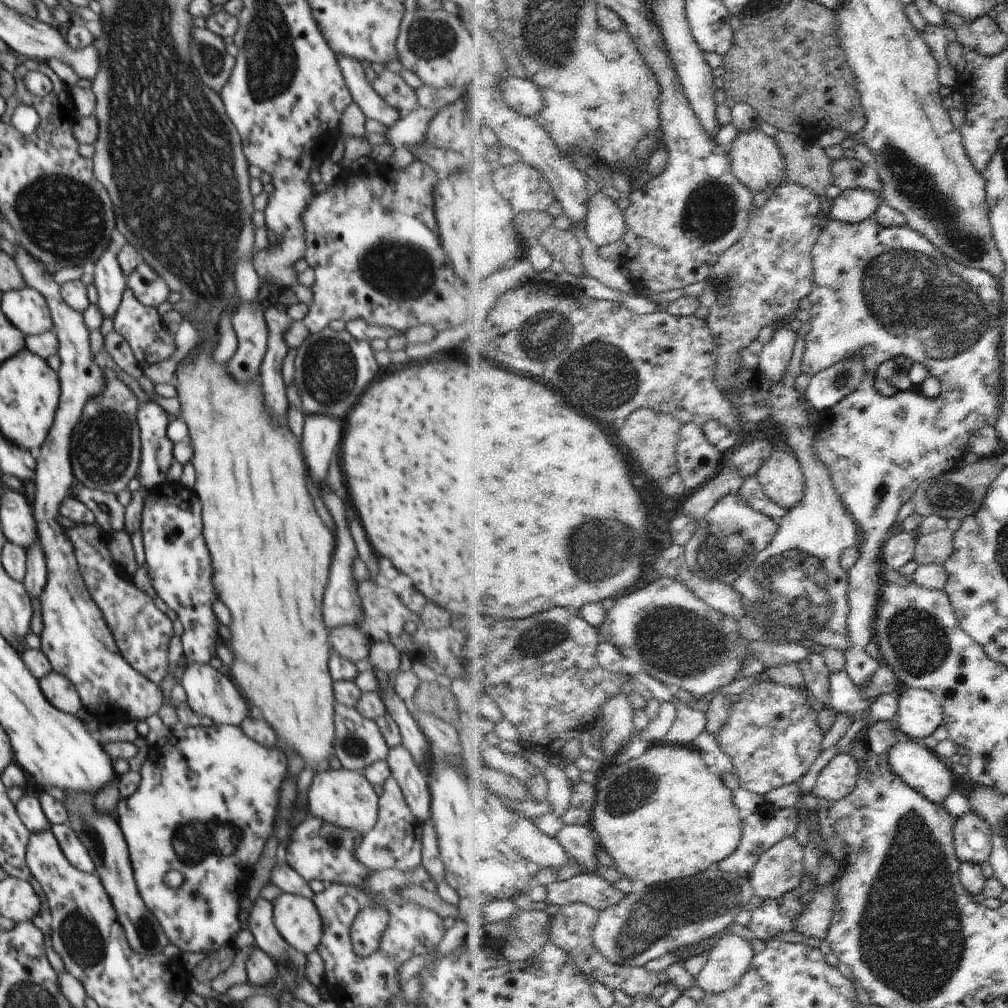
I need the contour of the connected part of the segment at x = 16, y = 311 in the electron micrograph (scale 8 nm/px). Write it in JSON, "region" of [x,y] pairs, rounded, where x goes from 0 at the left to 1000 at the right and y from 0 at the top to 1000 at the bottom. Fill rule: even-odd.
{"region":[[[32,285],[6,289],[1,305],[9,318],[24,332],[41,332],[53,327],[53,315],[46,297]]]}

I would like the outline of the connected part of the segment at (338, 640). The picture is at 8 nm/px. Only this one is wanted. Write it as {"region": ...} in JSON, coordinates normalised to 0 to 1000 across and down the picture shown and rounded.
{"region":[[[337,620],[329,625],[329,643],[347,657],[365,653],[369,635],[355,621]]]}

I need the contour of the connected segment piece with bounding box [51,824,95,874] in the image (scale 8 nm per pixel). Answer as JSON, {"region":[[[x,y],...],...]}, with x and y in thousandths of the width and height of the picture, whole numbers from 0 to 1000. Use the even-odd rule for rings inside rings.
{"region":[[[52,818],[51,824],[59,835],[63,849],[65,849],[71,859],[87,867],[94,865],[94,857],[88,843],[80,832],[76,830],[76,827],[71,823],[69,818]]]}

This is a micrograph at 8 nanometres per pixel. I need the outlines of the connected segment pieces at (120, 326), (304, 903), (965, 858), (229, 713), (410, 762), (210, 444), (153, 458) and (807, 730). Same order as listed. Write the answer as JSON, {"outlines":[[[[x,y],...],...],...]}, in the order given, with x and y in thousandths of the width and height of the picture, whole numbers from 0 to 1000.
{"outlines":[[[[127,284],[123,287],[119,304],[112,315],[112,326],[127,338],[137,359],[158,360],[173,349],[171,331],[169,331],[169,327],[165,327],[161,323],[161,320],[160,315],[156,313],[156,305],[143,304]]],[[[281,885],[270,895],[272,917],[286,937],[304,948],[313,941],[320,915],[311,892]]],[[[966,805],[950,813],[946,826],[947,843],[952,855],[968,856],[981,853],[983,846],[982,817],[972,812]]],[[[188,658],[182,668],[181,678],[185,688],[186,698],[197,710],[206,710],[214,719],[234,719],[238,720],[246,700],[230,675],[222,671],[219,666],[212,664],[207,658]]],[[[399,738],[387,741],[383,753],[388,769],[396,776],[401,792],[414,812],[415,819],[421,817],[428,810],[428,784],[422,768],[415,762],[409,748]]],[[[212,346],[200,347],[187,359],[179,360],[176,363],[176,395],[180,401],[178,412],[180,417],[186,421],[188,427],[187,438],[192,446],[192,452],[189,458],[194,466],[194,479],[192,488],[197,492],[200,505],[201,531],[206,541],[209,555],[211,556],[211,580],[215,585],[215,590],[225,604],[230,607],[230,645],[232,645],[232,659],[230,659],[230,673],[234,675],[236,683],[240,685],[242,692],[260,704],[262,712],[272,720],[276,732],[284,734],[290,738],[300,752],[304,754],[303,760],[308,761],[313,768],[317,762],[325,761],[325,752],[328,750],[327,742],[330,741],[332,731],[332,690],[330,686],[330,673],[325,669],[325,653],[327,653],[327,643],[325,643],[325,625],[319,617],[319,589],[323,587],[325,579],[325,563],[331,548],[331,532],[327,524],[319,518],[315,512],[312,498],[306,490],[306,480],[304,480],[304,460],[302,452],[298,446],[298,437],[288,429],[286,421],[278,423],[272,419],[262,401],[262,389],[260,381],[256,377],[246,377],[238,379],[230,375],[230,370],[226,369],[225,361],[214,361],[210,354]]],[[[139,400],[136,407],[140,435],[137,472],[140,482],[145,486],[159,484],[165,478],[165,468],[174,456],[171,438],[165,432],[168,418],[167,410],[157,400]]],[[[758,676],[757,678],[746,681],[741,686],[734,688],[734,691],[735,694],[731,697],[729,696],[725,715],[716,723],[714,738],[716,745],[727,752],[728,767],[734,773],[736,782],[740,782],[740,784],[744,784],[754,788],[754,790],[758,790],[758,788],[762,788],[762,786],[766,786],[766,784],[770,784],[770,782],[774,782],[774,780],[778,780],[778,778],[795,776],[817,746],[816,736],[818,735],[818,730],[820,728],[819,726],[817,727],[815,722],[813,722],[813,718],[812,718],[812,712],[813,712],[813,710],[812,710],[812,706],[810,706],[806,700],[803,700],[802,690],[800,690],[800,688],[796,688],[792,682],[783,682],[767,678],[766,676]]]]}

